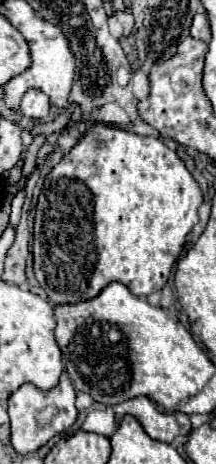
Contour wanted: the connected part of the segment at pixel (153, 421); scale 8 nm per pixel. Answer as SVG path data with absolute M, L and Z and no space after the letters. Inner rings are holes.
M139 396L123 404L117 404L113 408L113 414L115 414L117 424L127 414L135 416L139 424L143 426L143 430L153 440L159 440L159 442L173 442L175 436L187 436L191 430L187 414L179 414L179 412L161 414L147 396Z

